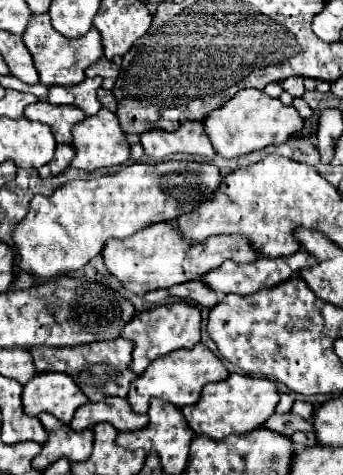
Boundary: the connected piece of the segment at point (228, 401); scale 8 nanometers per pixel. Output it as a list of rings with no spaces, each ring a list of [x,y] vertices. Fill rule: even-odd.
[[[230,374],[222,382],[210,382],[202,390],[198,404],[180,408],[186,422],[194,434],[210,436],[212,440],[222,440],[228,434],[244,434],[260,428],[272,414],[278,404],[278,392],[274,382],[268,378],[254,378],[244,374]]]

